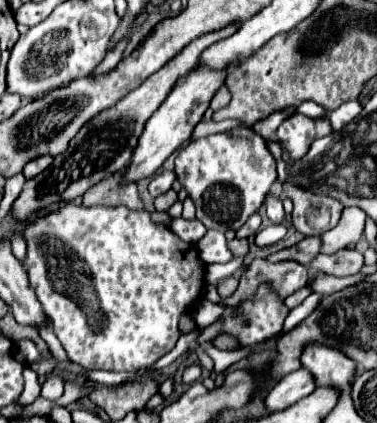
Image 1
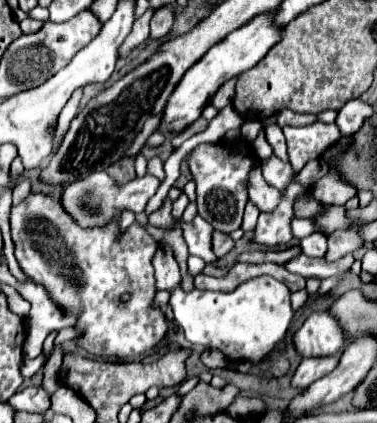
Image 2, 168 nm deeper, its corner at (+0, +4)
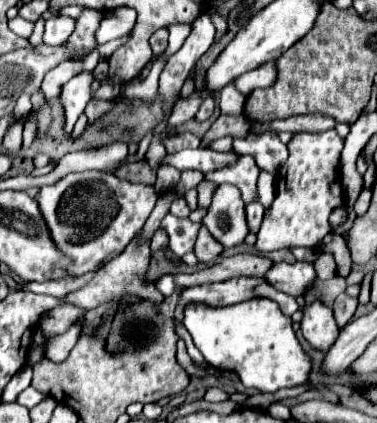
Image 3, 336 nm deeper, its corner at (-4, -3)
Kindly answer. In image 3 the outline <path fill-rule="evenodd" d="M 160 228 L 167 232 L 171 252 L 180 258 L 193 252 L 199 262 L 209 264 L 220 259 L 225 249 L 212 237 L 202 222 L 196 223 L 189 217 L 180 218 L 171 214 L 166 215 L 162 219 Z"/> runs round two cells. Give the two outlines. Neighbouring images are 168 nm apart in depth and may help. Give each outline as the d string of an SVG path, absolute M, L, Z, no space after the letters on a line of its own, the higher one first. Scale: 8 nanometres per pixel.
M166 215L162 219L160 228L163 228L169 237L169 248L174 256L184 257L187 253L194 251L197 243L198 232L203 227L203 223L194 222L189 217L174 217Z
M202 227L198 232L197 243L195 244L193 253L196 254L199 262L209 264L220 259L225 247L216 241L210 231L206 227Z

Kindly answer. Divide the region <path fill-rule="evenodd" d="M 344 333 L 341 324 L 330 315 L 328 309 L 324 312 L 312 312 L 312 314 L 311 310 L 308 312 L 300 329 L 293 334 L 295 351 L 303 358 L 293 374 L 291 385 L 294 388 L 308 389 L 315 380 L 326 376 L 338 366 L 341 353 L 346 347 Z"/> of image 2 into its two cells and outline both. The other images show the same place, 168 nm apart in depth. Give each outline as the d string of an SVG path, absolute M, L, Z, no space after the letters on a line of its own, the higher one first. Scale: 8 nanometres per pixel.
M328 309L308 312L300 329L294 333L293 344L301 358L333 356L345 349L344 333L338 320Z
M342 352L333 356L305 357L298 365L291 385L298 389L308 389L310 384L332 372L339 364Z

